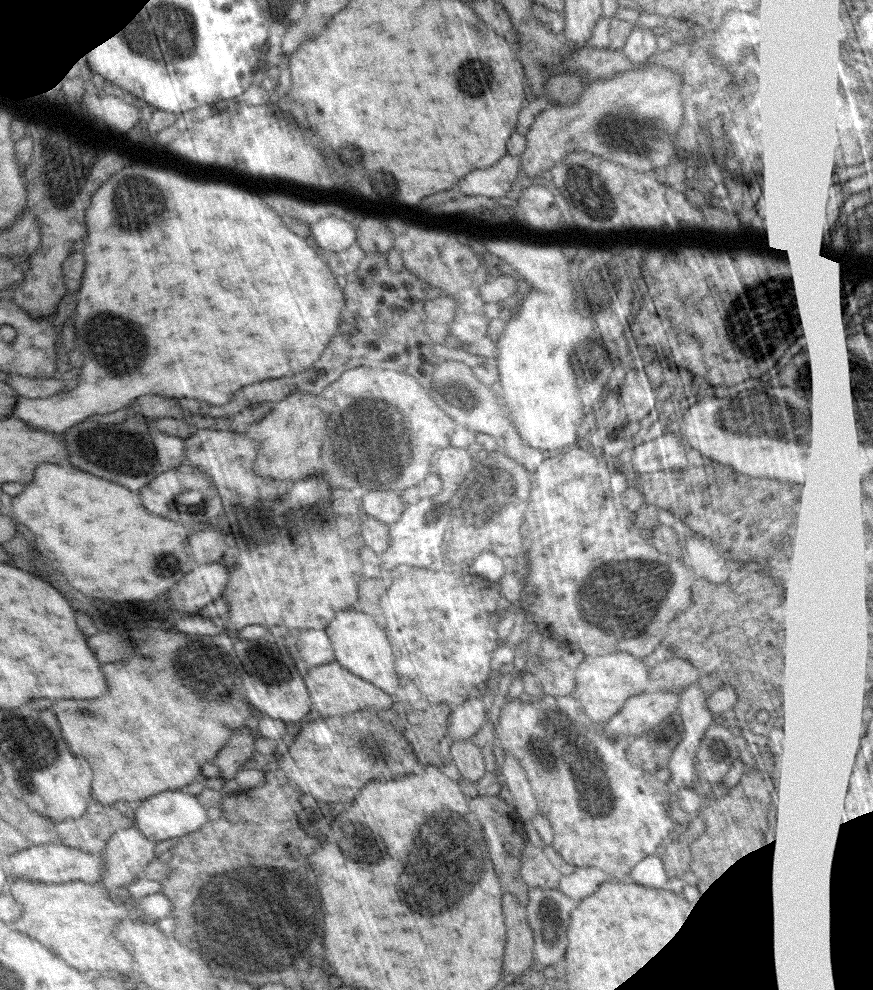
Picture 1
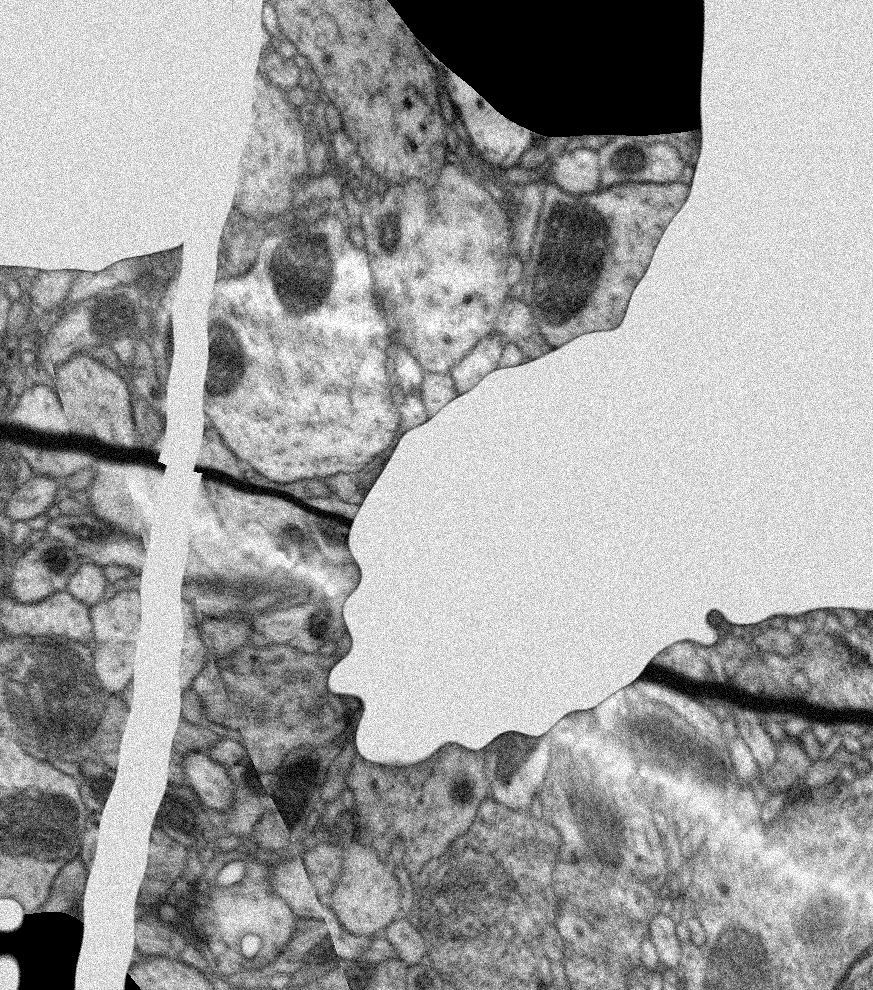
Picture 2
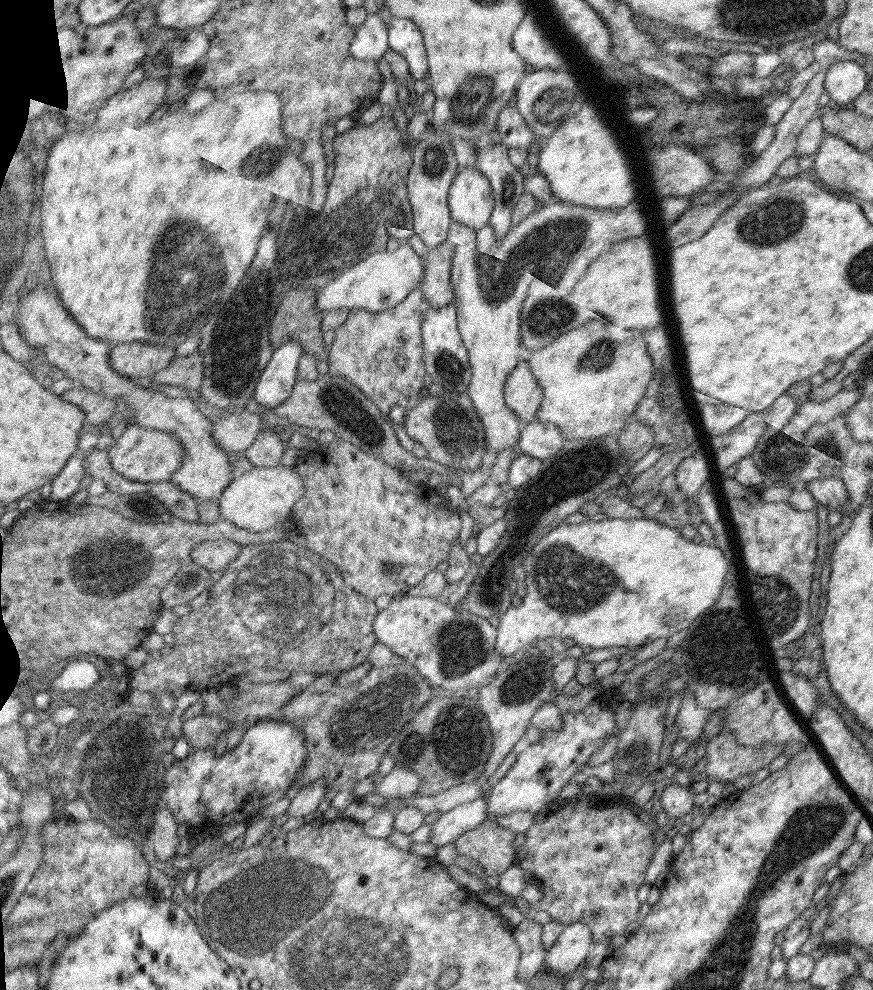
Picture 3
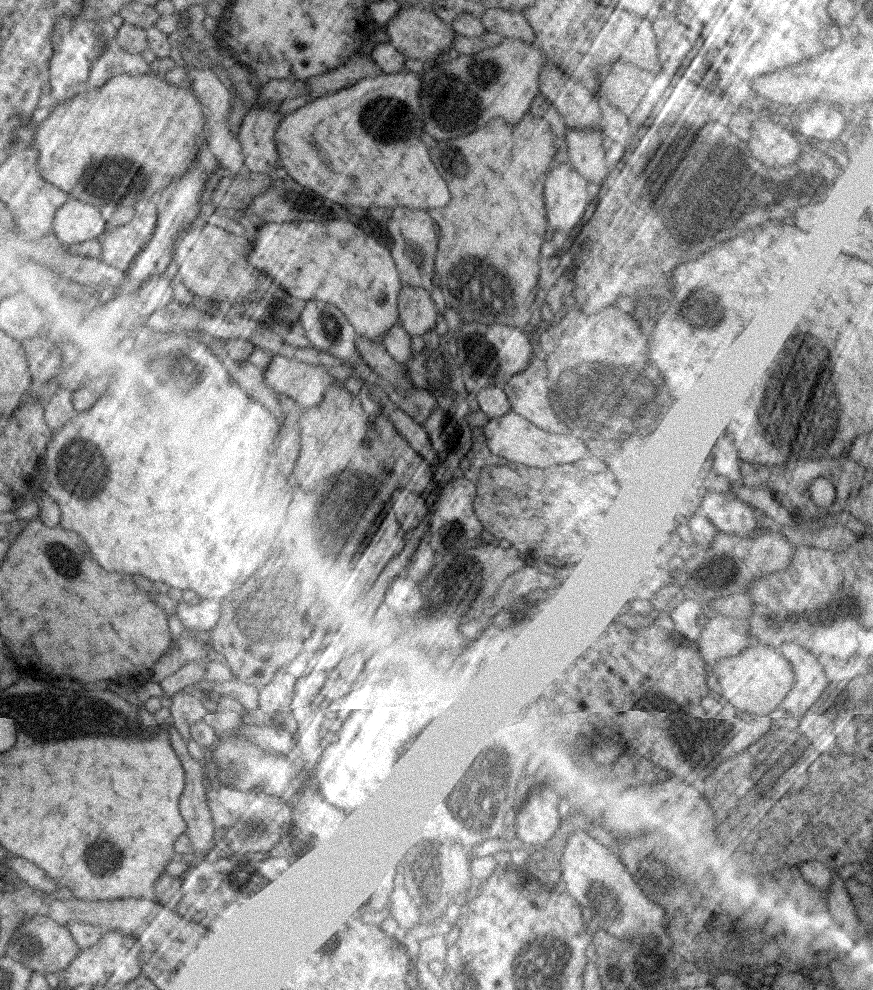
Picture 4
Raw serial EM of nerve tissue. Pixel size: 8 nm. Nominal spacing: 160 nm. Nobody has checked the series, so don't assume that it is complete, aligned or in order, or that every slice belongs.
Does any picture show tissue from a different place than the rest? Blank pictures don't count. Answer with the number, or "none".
none

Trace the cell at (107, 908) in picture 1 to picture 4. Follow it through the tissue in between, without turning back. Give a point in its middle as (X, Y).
(578, 35)

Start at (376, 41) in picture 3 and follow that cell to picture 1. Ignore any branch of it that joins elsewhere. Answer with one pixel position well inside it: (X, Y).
(130, 849)

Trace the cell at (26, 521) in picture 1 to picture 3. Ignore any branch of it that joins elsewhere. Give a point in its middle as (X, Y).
(609, 151)

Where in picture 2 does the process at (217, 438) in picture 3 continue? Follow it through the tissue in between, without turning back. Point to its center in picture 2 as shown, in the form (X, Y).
(273, 834)

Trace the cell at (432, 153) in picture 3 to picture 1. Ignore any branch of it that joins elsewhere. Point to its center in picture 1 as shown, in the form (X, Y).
(334, 690)

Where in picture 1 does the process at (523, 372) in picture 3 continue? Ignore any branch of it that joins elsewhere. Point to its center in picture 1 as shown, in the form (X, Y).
(387, 506)

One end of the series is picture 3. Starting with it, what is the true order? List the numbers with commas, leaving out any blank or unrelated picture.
3, 2, 4, 1

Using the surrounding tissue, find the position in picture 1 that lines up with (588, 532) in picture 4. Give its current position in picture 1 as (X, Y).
(478, 646)

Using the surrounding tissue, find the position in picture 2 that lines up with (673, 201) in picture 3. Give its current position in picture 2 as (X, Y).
(134, 419)

